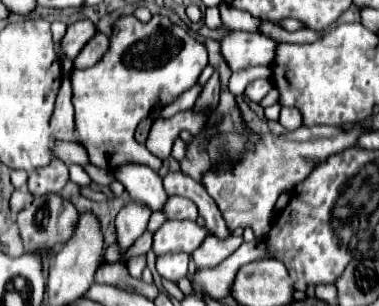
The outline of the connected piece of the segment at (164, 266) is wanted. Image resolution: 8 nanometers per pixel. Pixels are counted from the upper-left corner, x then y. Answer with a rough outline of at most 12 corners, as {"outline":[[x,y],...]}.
{"outline":[[159,255],[157,271],[169,281],[187,275],[189,255]]}

